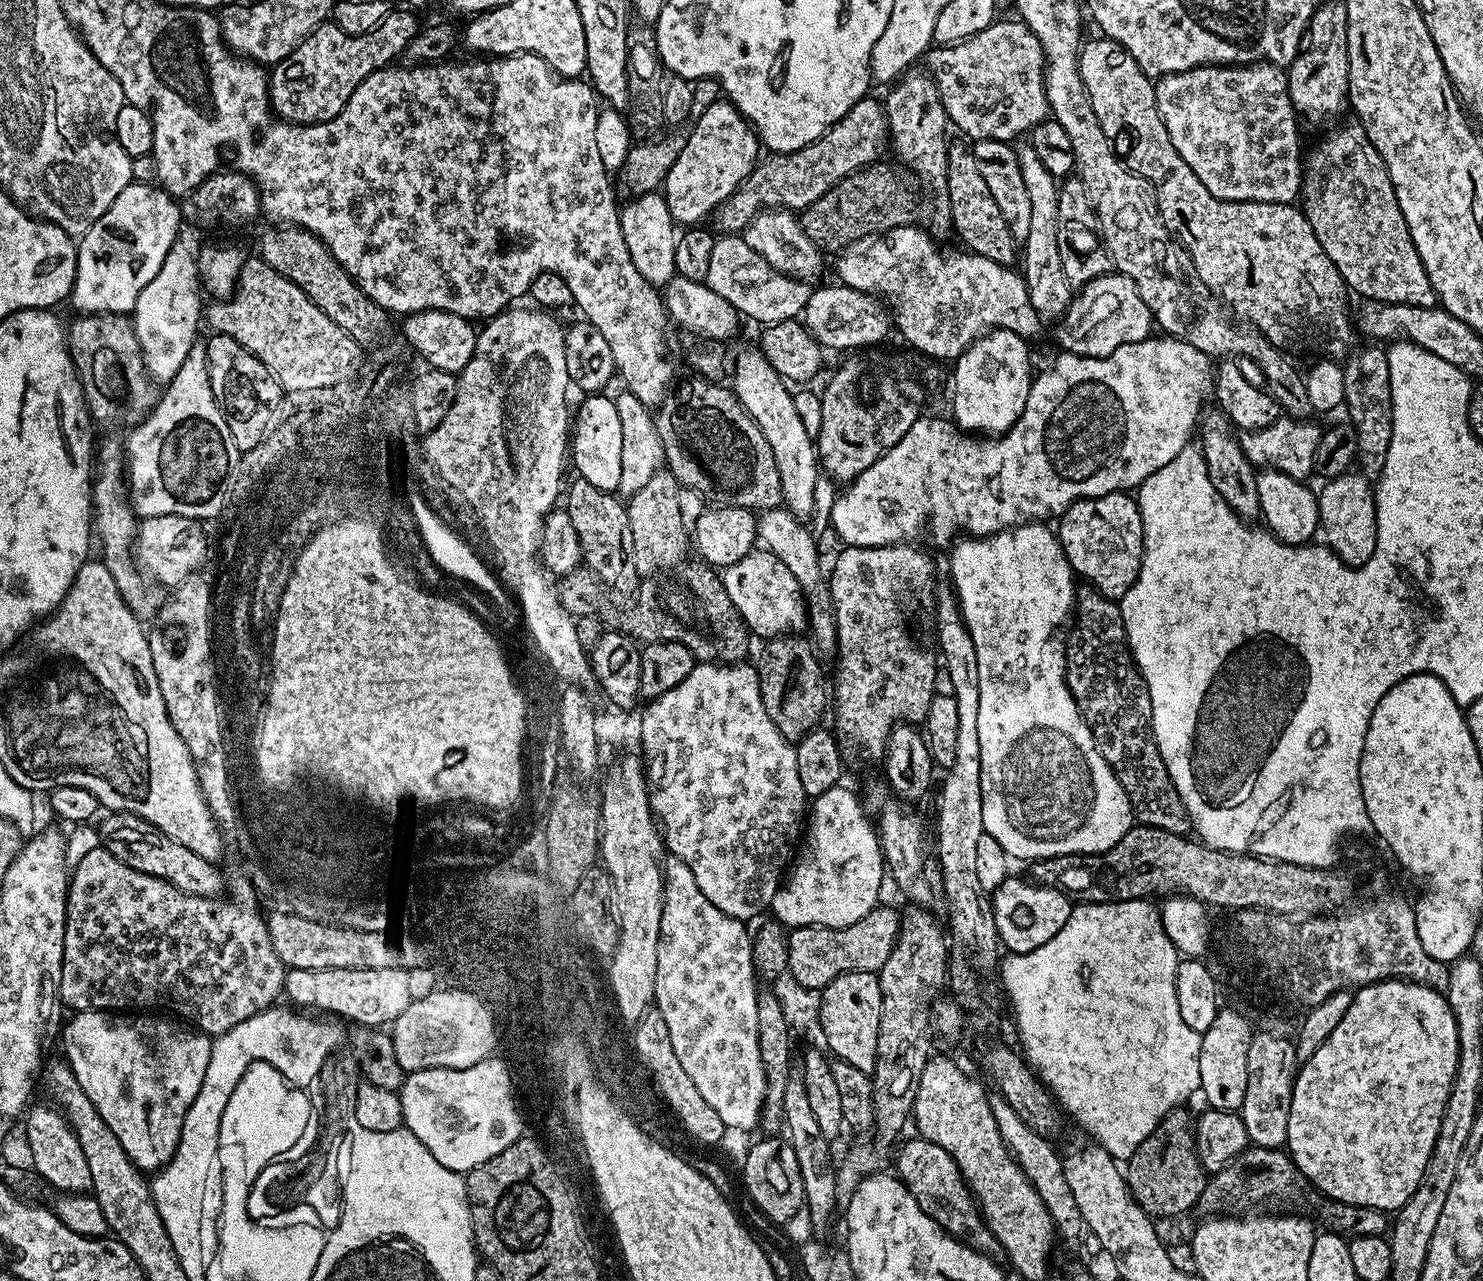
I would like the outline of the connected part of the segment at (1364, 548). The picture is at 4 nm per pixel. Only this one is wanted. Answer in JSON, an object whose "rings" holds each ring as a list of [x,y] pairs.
{"rings":[[[1356,470],[1343,476],[1333,476],[1324,489],[1319,489],[1320,525],[1327,547],[1335,552],[1342,563],[1351,568],[1361,568],[1376,549],[1376,525],[1378,523],[1378,500],[1369,477]]]}

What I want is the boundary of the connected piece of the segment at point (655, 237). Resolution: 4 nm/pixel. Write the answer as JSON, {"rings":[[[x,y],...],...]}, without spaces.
{"rings":[[[655,191],[629,199],[620,208],[620,225],[622,234],[626,238],[626,250],[630,250],[630,258],[634,258],[634,266],[638,266],[638,274],[642,274],[647,284],[668,285],[676,275],[674,250],[678,225],[673,220],[663,195]]]}

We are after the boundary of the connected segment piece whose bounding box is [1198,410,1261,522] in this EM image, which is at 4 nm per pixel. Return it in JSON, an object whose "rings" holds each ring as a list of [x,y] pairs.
{"rings":[[[1219,410],[1205,411],[1198,425],[1198,440],[1199,436],[1198,447],[1204,453],[1206,470],[1210,482],[1214,482],[1214,490],[1222,494],[1222,502],[1230,506],[1235,516],[1248,522],[1255,521],[1261,515],[1256,481],[1258,469],[1248,461],[1248,456],[1244,453],[1244,445],[1241,444],[1237,429],[1229,420],[1228,414]]]}

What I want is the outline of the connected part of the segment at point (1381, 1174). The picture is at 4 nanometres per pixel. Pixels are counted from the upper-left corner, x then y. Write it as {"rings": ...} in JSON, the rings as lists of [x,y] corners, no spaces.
{"rings":[[[1393,978],[1380,980],[1376,984],[1365,984],[1355,989],[1350,1010],[1342,1017],[1342,1022],[1334,1030],[1330,1030],[1330,1038],[1314,1050],[1314,1058],[1303,1061],[1292,1083],[1292,1101],[1290,1102],[1290,1126],[1286,1151],[1292,1157],[1297,1169],[1305,1181],[1317,1184],[1324,1191],[1323,1195],[1330,1200],[1340,1200],[1343,1204],[1357,1204],[1385,1210],[1398,1210],[1418,1190],[1418,1182],[1422,1182],[1422,1174],[1426,1170],[1426,1162],[1434,1150],[1434,1142],[1438,1138],[1438,1126],[1442,1122],[1442,1114],[1446,1110],[1446,1098],[1450,1094],[1450,1086],[1454,1082],[1454,1074],[1458,1066],[1458,1030],[1454,1022],[1454,1014],[1448,1005],[1447,995],[1443,991],[1428,988],[1424,984],[1413,984],[1410,980]]]}

